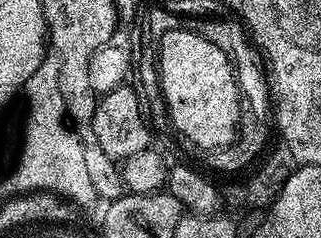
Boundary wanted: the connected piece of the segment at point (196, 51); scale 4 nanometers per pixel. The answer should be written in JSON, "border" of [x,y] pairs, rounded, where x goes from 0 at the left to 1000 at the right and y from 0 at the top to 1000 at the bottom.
{"border":[[[555,109],[533,130],[517,134],[508,160],[492,172],[489,307],[498,357],[505,366],[508,433],[517,441],[530,517],[545,517],[548,546],[558,550],[589,601],[611,605],[614,618],[626,622],[623,630],[692,626],[704,618],[707,605],[720,605],[735,584],[735,567],[748,542],[751,391],[745,378],[745,340],[735,324],[726,282],[723,239],[707,235],[701,223],[682,210],[664,176],[645,172],[639,160],[632,160],[617,126],[595,122],[592,134],[592,126],[573,118],[573,109]]]}

